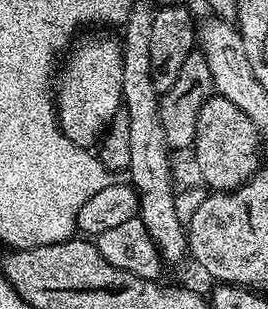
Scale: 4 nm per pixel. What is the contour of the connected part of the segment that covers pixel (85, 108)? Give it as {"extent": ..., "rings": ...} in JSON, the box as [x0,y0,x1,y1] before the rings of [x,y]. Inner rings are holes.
{"extent":[55,32,123,147],"rings":[[[85,32],[80,35],[68,47],[69,59],[65,62],[65,71],[59,74],[59,89],[55,94],[57,103],[57,122],[61,131],[76,146],[92,147],[104,134],[109,122],[115,116],[115,112],[122,109],[121,93],[123,92],[123,56],[121,55],[121,43],[109,32]]]}

